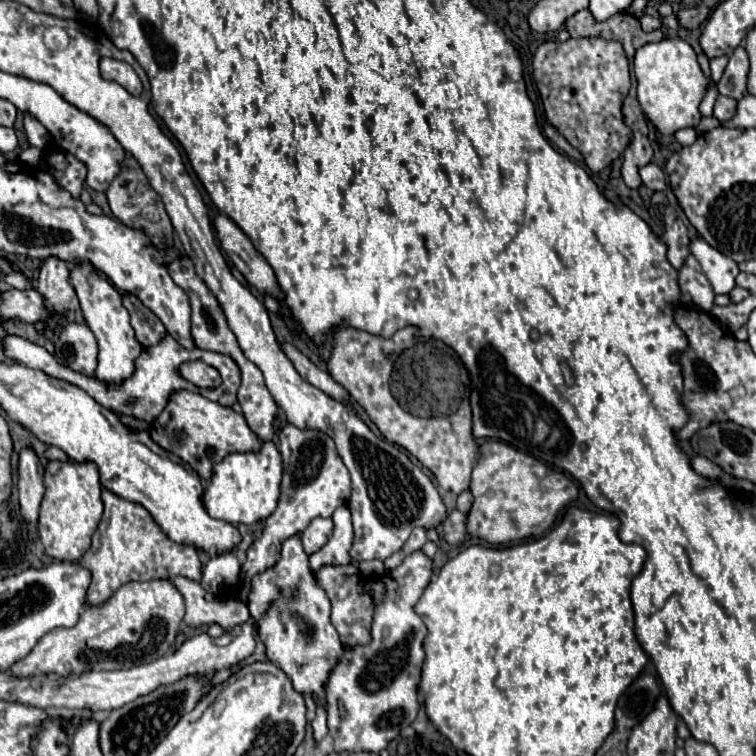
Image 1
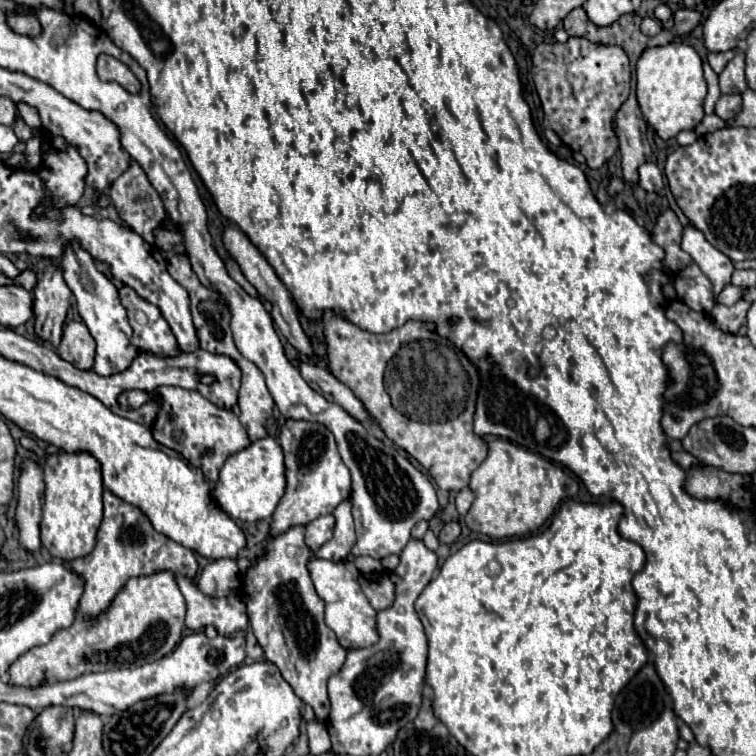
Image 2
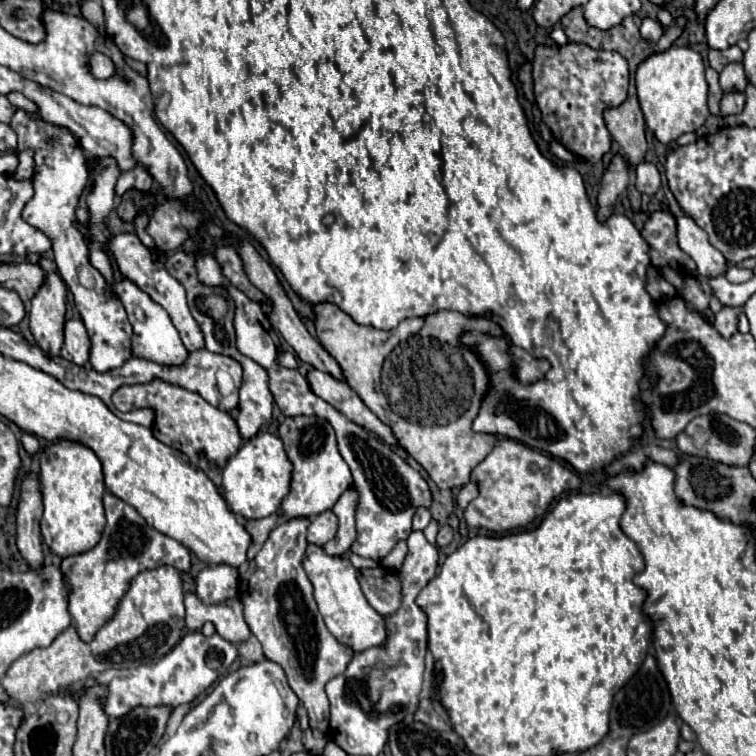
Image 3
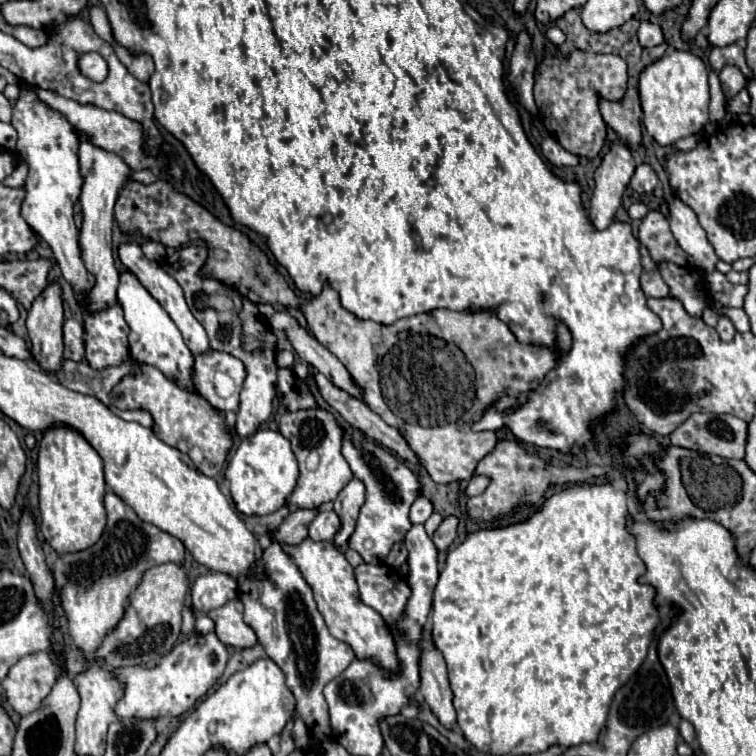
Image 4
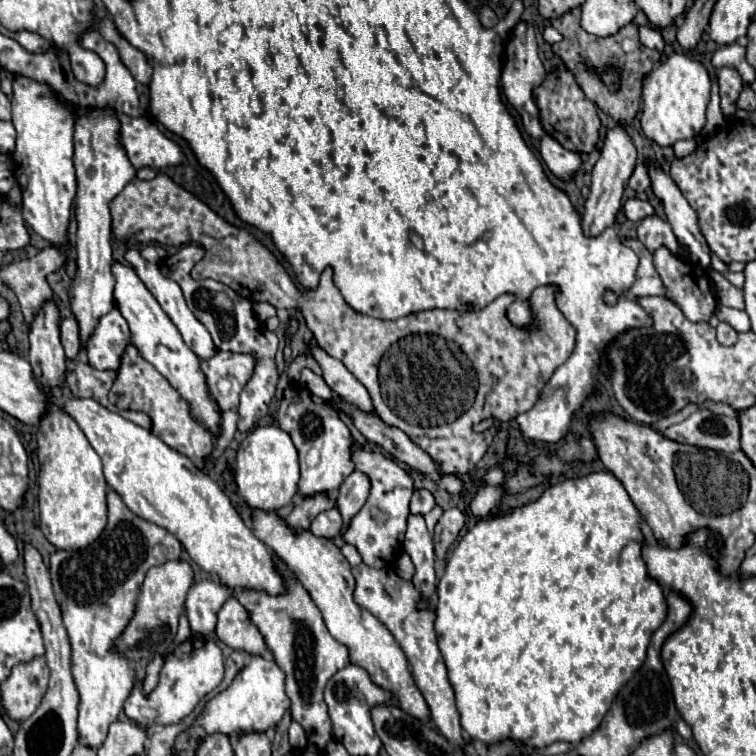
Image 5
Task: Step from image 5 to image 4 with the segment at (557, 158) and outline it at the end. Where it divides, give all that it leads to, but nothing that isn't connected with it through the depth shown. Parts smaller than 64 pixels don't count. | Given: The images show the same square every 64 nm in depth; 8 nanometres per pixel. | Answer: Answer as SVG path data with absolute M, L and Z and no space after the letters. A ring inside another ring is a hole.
M546 138L542 142L542 152L554 166L574 166L574 164L578 164L578 156L564 150L554 138Z

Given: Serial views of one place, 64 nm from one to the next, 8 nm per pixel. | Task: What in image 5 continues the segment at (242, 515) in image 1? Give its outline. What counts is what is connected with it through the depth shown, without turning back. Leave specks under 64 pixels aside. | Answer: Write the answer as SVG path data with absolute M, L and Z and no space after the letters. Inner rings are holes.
M258 426L242 440L234 460L234 484L236 494L250 510L274 512L292 502L300 480L298 452L290 436L278 426Z

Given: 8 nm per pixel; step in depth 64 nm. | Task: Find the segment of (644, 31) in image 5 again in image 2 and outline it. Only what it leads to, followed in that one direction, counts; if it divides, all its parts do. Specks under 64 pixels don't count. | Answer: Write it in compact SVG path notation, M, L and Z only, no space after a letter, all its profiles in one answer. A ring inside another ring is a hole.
M644 18L642 20L642 32L646 34L646 36L654 36L654 34L658 34L662 30L662 22L660 20L656 20L656 18Z

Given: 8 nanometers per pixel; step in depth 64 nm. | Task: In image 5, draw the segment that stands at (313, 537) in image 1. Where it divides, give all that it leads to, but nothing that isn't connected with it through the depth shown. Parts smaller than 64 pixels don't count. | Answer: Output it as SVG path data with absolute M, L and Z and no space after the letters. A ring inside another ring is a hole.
M330 508L330 510L324 510L320 512L312 524L310 524L310 532L314 536L320 536L320 538L334 538L338 536L342 530L342 518L340 518L340 512L336 512L336 508Z

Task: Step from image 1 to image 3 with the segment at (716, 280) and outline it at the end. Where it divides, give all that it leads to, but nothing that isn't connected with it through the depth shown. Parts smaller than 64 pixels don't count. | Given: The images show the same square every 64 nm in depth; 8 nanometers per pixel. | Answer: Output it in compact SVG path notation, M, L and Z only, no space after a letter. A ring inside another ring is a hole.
M688 216L678 218L678 244L696 262L702 276L718 278L728 272L728 262L722 252L708 242L708 234Z

